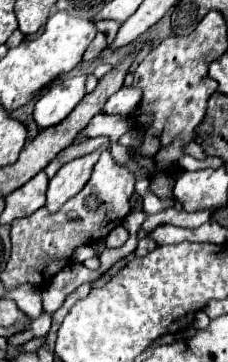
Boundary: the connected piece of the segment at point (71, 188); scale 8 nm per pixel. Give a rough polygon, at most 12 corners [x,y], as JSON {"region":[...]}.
{"region":[[104,143],[66,163],[48,185],[46,209],[58,211],[90,179]]}

